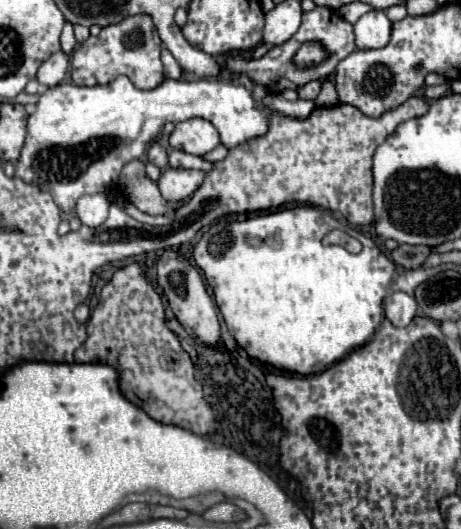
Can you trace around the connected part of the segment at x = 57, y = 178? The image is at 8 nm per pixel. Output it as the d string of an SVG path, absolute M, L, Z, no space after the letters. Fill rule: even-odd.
M118 76L106 86L76 86L76 84L58 84L40 94L36 112L28 116L26 122L26 142L22 154L16 162L16 176L26 184L36 184L40 190L52 194L56 206L70 214L76 208L76 200L86 194L106 194L118 184L120 170L132 160L142 160L148 144L156 140L166 122L182 122L188 118L204 118L212 122L220 134L220 142L226 148L234 148L250 138L262 136L268 130L268 116L272 110L258 110L252 94L232 82L220 80L170 80L166 78L160 86L152 90L136 88L128 76Z

